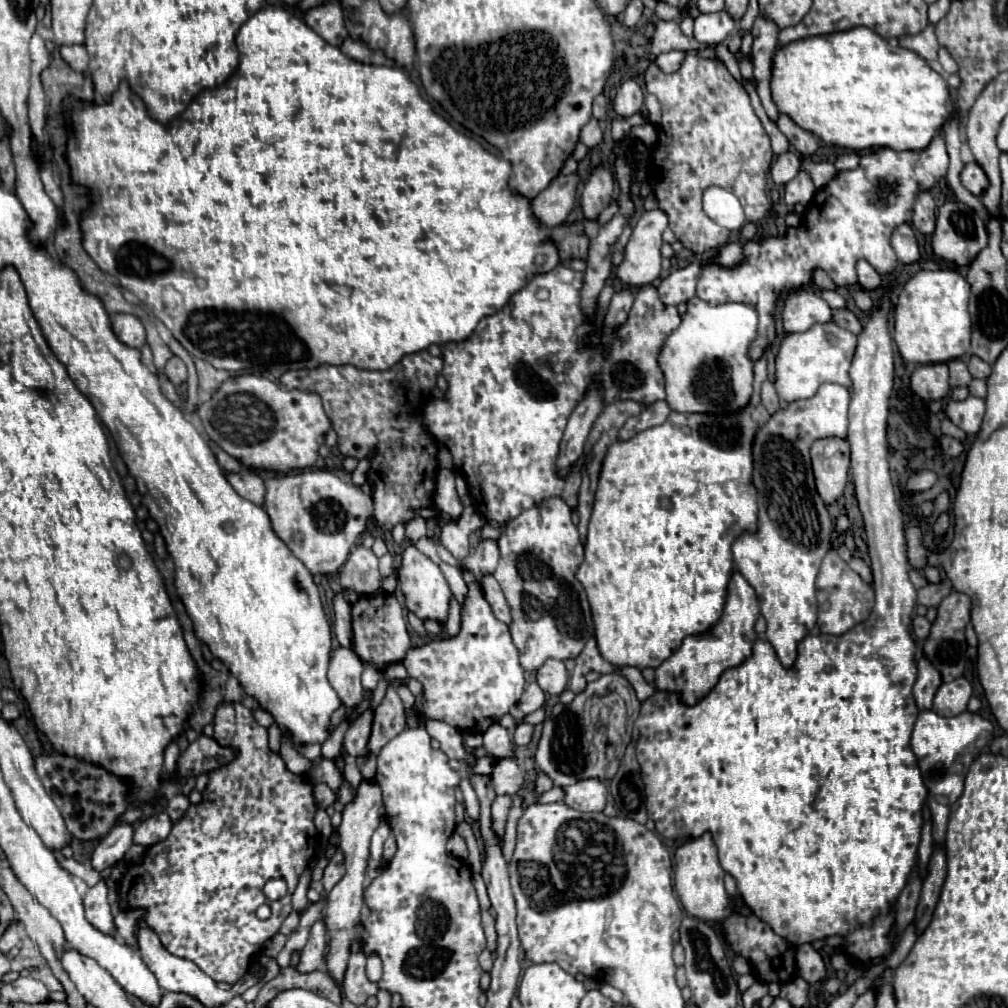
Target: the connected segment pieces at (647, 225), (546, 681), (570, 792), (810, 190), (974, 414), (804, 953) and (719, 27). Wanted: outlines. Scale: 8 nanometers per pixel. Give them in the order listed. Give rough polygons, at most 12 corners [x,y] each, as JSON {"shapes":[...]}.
{"shapes":[[[662,210],[644,212],[616,278],[628,286],[660,276]],[[546,660],[536,682],[546,694],[562,694],[568,672],[562,660]],[[588,778],[564,788],[564,802],[580,812],[602,812],[606,786]],[[808,172],[784,186],[784,202],[788,206],[808,204],[814,186]],[[950,400],[946,416],[966,434],[980,432],[984,400]],[[812,944],[796,948],[798,974],[808,984],[826,978],[824,958]],[[726,10],[700,14],[694,40],[704,46],[724,42],[736,22]]]}

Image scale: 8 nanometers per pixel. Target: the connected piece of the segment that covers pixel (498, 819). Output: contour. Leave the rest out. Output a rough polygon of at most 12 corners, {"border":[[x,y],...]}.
{"border":[[497,795],[492,804],[494,834],[504,836],[512,797]]}

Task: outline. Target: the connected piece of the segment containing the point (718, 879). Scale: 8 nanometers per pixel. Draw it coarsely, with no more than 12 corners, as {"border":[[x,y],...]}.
{"border":[[710,832],[676,848],[673,888],[684,910],[730,914]]}

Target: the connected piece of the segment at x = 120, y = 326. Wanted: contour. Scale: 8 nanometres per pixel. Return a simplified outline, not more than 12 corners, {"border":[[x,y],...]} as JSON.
{"border":[[114,314],[116,336],[132,348],[146,344],[138,316]]}

